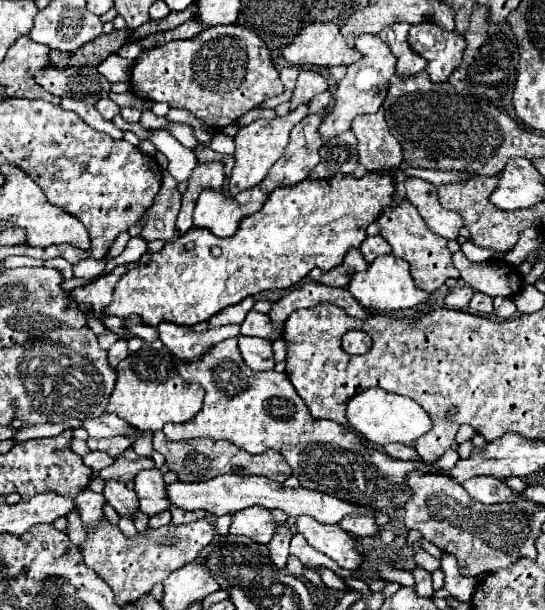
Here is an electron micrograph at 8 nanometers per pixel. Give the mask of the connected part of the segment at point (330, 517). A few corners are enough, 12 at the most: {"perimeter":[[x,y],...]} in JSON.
{"perimeter":[[263,476],[167,486],[173,506],[235,514],[249,506],[339,524],[375,514]]}

